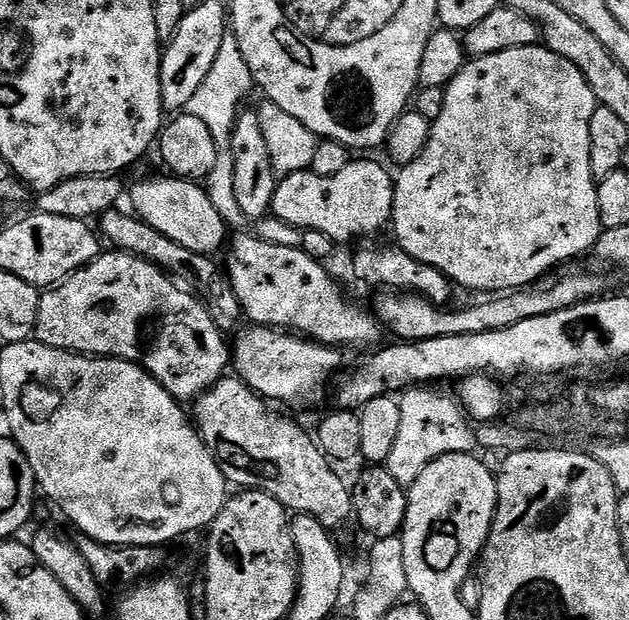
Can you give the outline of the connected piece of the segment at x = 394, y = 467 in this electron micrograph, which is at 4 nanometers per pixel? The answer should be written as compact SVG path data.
M412 388L399 399L402 428L390 451L387 468L390 476L405 488L422 476L422 468L447 454L471 454L477 449L476 432L465 409L455 397L439 394L436 388Z

